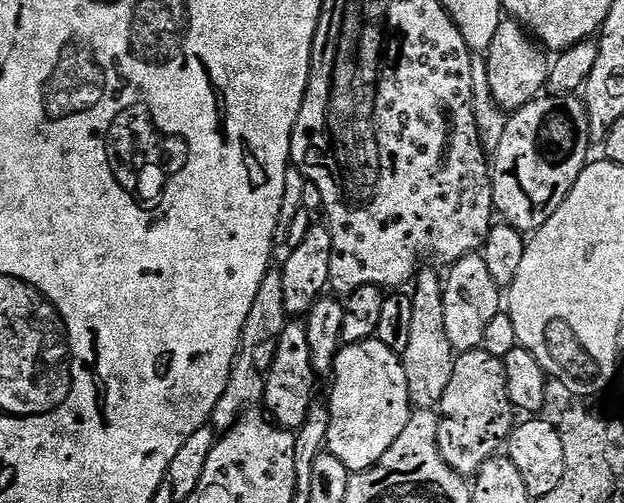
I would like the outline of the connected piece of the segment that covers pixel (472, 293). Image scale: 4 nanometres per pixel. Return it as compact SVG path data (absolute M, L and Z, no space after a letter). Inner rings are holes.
M480 252L459 259L454 265L448 266L447 273L449 273L449 278L446 276L443 281L445 290L443 295L443 320L447 322L447 339L453 350L458 354L470 353L473 349L481 348L488 323L497 313L502 312L503 290L497 286L495 279L491 279L491 274L487 272L487 263L481 258Z

